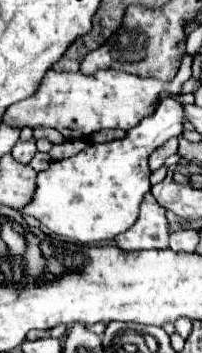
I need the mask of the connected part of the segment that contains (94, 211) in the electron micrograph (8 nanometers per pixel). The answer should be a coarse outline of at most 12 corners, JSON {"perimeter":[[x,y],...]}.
{"perimeter":[[163,98],[127,138],[39,172],[35,216],[54,239],[113,240],[151,190],[151,152],[179,136]]}

